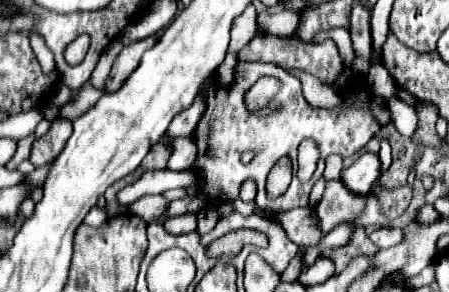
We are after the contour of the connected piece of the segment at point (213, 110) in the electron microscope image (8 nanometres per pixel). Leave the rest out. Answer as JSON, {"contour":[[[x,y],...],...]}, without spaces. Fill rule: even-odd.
{"contour":[[[237,60],[237,66],[235,66],[235,70],[233,70],[233,82],[231,82],[231,84],[221,84],[219,78],[217,78],[217,72],[213,72],[209,80],[211,80],[211,82],[209,82],[207,90],[203,92],[207,108],[205,108],[203,116],[199,118],[197,128],[193,130],[193,142],[195,142],[195,146],[197,146],[197,158],[195,158],[191,170],[193,170],[195,176],[197,176],[197,184],[191,186],[191,188],[185,188],[185,196],[183,196],[183,198],[169,202],[169,208],[165,210],[163,220],[171,218],[171,216],[185,214],[187,208],[189,208],[189,204],[191,204],[197,196],[201,196],[201,194],[205,194],[205,192],[207,192],[209,196],[217,196],[215,192],[221,192],[221,190],[217,190],[217,186],[225,186],[225,190],[231,190],[231,186],[233,186],[231,180],[235,180],[235,198],[237,198],[241,184],[243,184],[245,180],[249,180],[249,178],[257,182],[256,203],[259,208],[267,208],[267,210],[293,210],[293,208],[309,206],[309,194],[311,194],[313,182],[303,184],[303,182],[299,182],[299,178],[296,175],[298,166],[297,148],[299,148],[301,140],[311,138],[311,140],[315,140],[317,146],[321,148],[321,158],[319,158],[319,164],[317,164],[317,170],[315,170],[315,180],[317,180],[317,178],[323,174],[325,158],[327,158],[329,154],[339,154],[339,156],[347,158],[347,156],[351,156],[353,152],[357,152],[357,150],[361,148],[361,144],[365,146],[365,144],[377,134],[377,130],[381,128],[381,126],[377,126],[377,120],[375,120],[369,112],[357,110],[345,96],[343,96],[343,104],[341,104],[339,108],[333,108],[333,110],[311,106],[311,104],[305,100],[305,96],[303,96],[303,90],[301,90],[299,80],[297,80],[295,76],[291,76],[289,72],[285,72],[281,66],[273,66],[273,64],[255,64],[255,62],[249,62],[249,60]],[[267,74],[269,74],[269,76],[277,76],[277,78],[283,82],[283,88],[273,96],[273,100],[271,100],[261,112],[251,114],[251,112],[247,112],[247,108],[243,106],[243,90],[249,90],[249,88],[257,82],[257,78],[267,76]],[[245,150],[253,150],[253,152],[255,152],[255,156],[253,156],[253,160],[251,160],[249,164],[243,164],[243,162],[241,162],[241,156],[243,156]],[[281,156],[291,156],[293,178],[285,194],[275,199],[269,199],[267,198],[265,180],[263,180],[263,168],[265,168],[265,164],[267,164],[267,172],[269,172],[271,166],[273,166],[273,162],[277,162]]]}

